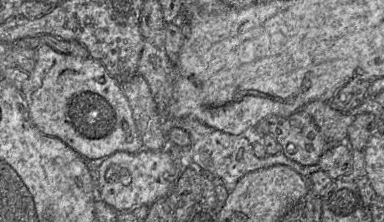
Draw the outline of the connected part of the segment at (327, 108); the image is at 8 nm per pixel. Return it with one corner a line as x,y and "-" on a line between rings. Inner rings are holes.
312,101
303,107
316,123
329,148
347,140
348,127
355,116
335,110
327,101

